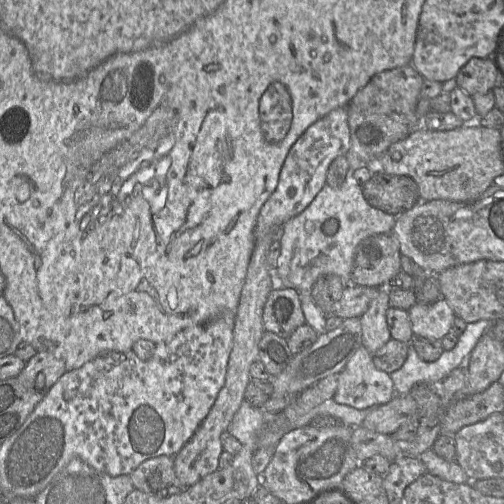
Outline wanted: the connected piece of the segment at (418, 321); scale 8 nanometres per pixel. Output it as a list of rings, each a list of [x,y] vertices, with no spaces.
[[[443,298],[432,304],[416,303],[408,311],[414,336],[441,340],[450,332],[454,311]]]

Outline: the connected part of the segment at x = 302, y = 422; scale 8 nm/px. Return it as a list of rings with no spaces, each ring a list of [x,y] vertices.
[[[333,397],[314,407],[304,416],[298,418],[295,422],[289,425],[289,430],[309,425],[310,422],[317,416],[329,415],[342,422],[342,424],[356,427],[360,426],[365,417],[377,407],[366,409],[356,409],[351,406],[339,404],[334,401]]]

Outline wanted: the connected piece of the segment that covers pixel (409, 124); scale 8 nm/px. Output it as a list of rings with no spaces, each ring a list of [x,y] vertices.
[[[411,64],[374,75],[348,104],[351,153],[366,166],[375,166],[393,143],[421,128],[416,114],[424,78]]]

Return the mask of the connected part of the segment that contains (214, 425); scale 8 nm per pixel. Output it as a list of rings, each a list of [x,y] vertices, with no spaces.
[[[273,231],[255,240],[254,251],[235,314],[233,348],[228,361],[224,385],[197,431],[181,451],[174,456],[175,474],[184,488],[189,488],[206,475],[219,469],[219,457],[223,452],[221,435],[227,432],[234,415],[243,403],[246,387],[251,380],[250,367],[258,361],[259,342],[265,332],[263,309],[270,292],[276,288],[276,269],[275,271],[270,269],[267,263],[267,254],[274,240],[278,240],[278,233],[279,231]]]

